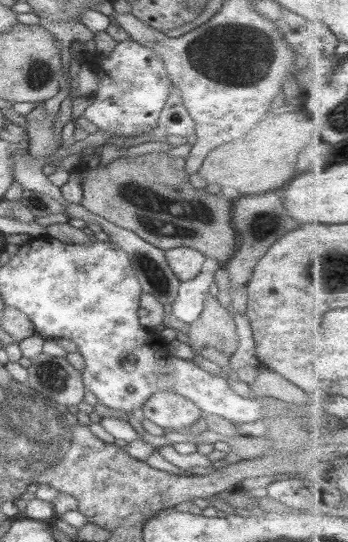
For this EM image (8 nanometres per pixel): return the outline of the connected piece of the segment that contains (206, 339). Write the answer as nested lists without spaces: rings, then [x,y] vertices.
[[[205,295],[203,310],[198,320],[189,324],[187,337],[190,348],[197,354],[211,346],[217,352],[231,357],[237,348],[238,334],[234,321],[225,307],[215,297]]]

